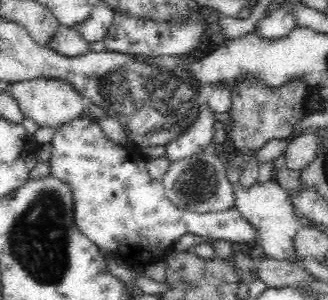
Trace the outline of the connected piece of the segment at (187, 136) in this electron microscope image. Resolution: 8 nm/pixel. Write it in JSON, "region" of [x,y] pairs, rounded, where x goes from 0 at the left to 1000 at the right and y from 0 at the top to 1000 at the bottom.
{"region":[[[622,340],[610,353],[607,400],[561,450],[500,483],[500,527],[530,547],[543,533],[628,507],[659,443],[652,377]]]}

